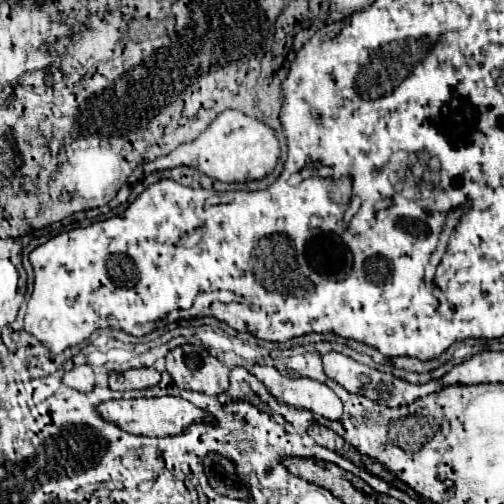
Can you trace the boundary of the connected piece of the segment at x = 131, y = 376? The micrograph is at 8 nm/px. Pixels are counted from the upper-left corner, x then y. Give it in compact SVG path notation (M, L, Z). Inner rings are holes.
M138 368L138 370L122 372L122 374L110 374L110 388L112 390L152 388L158 382L160 382L160 372L154 368Z

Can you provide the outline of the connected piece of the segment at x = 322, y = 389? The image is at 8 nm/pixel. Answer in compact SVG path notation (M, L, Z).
M252 366L250 372L278 402L310 410L328 420L342 418L342 402L326 384L310 378L288 378L270 366Z

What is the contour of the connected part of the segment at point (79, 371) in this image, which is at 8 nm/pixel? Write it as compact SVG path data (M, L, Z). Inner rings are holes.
M82 364L82 366L76 366L70 372L66 372L62 382L64 382L64 386L74 388L78 392L90 392L90 388L94 388L94 372L88 364Z

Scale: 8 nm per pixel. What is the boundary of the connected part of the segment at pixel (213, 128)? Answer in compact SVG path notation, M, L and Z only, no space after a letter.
M226 110L196 140L188 144L180 144L168 156L148 162L146 172L170 170L176 166L190 166L190 168L200 170L202 174L208 174L214 180L230 184L230 182L246 182L246 180L264 178L266 174L274 170L278 156L280 156L280 146L270 126L238 110Z

